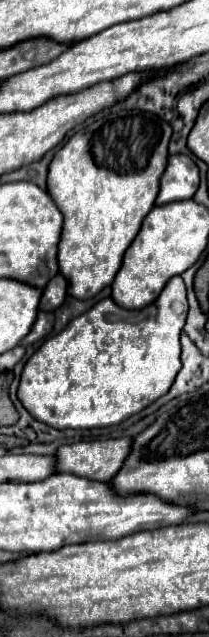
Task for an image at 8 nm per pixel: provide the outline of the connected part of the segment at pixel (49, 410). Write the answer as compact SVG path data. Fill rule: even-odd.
M181 277L163 287L159 299L143 309L123 309L113 299L103 299L61 333L49 337L25 363L17 397L23 407L39 421L55 429L99 429L125 421L165 395L181 369L179 335L187 317L185 283Z

